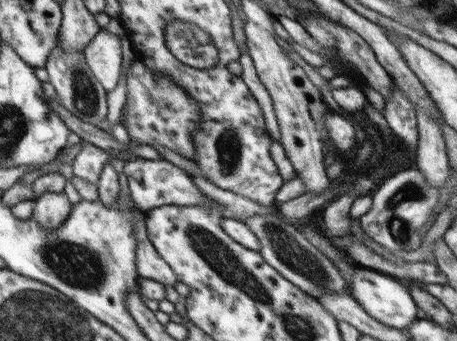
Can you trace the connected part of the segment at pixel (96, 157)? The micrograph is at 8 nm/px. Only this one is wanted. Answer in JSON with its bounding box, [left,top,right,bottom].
[72,142,111,184]

